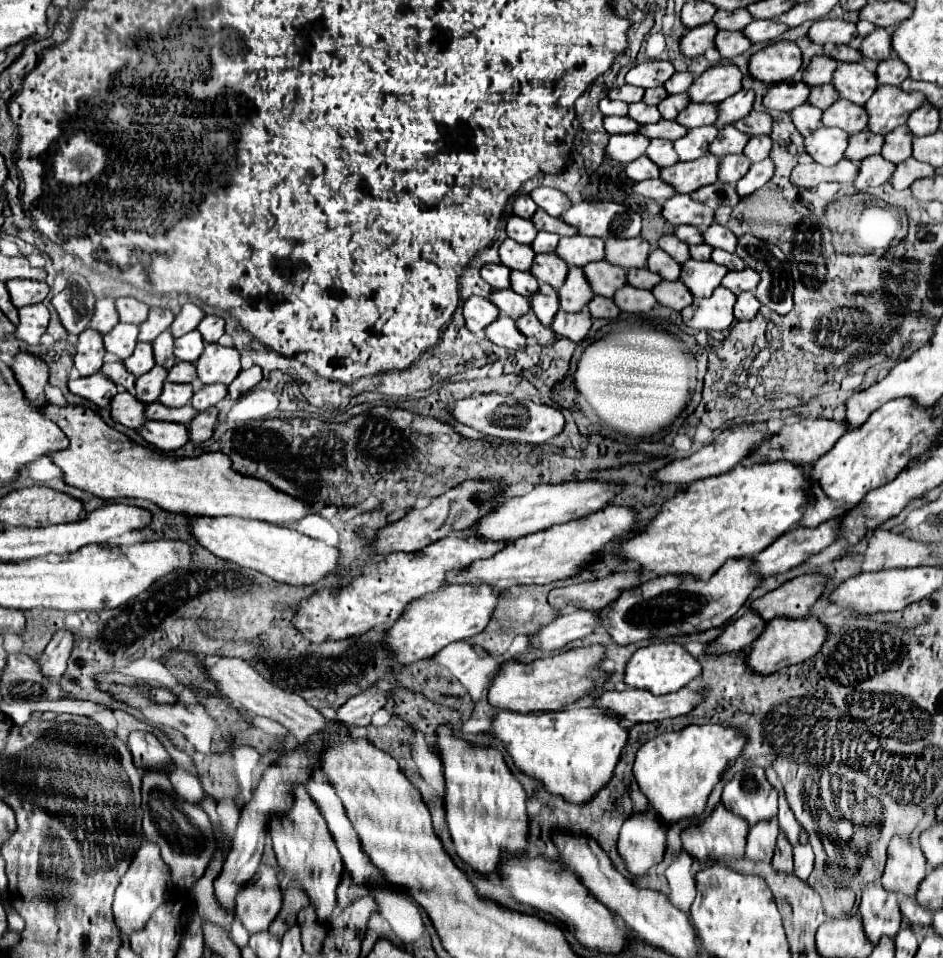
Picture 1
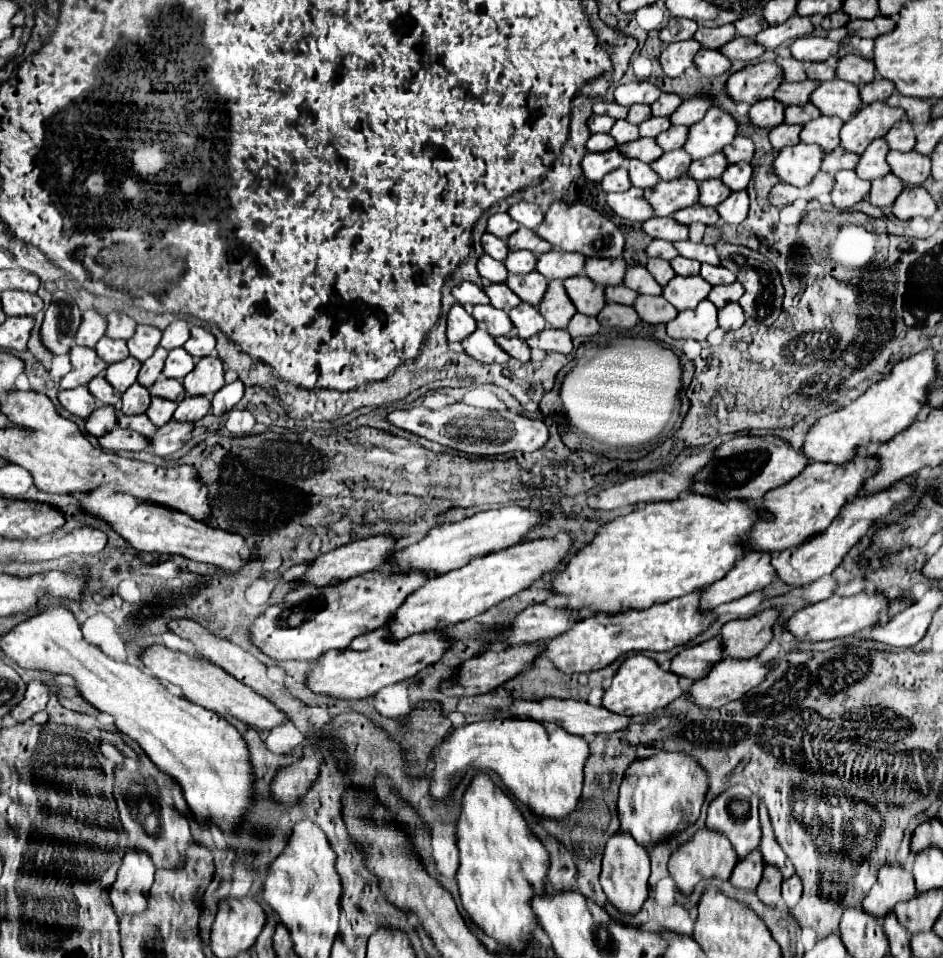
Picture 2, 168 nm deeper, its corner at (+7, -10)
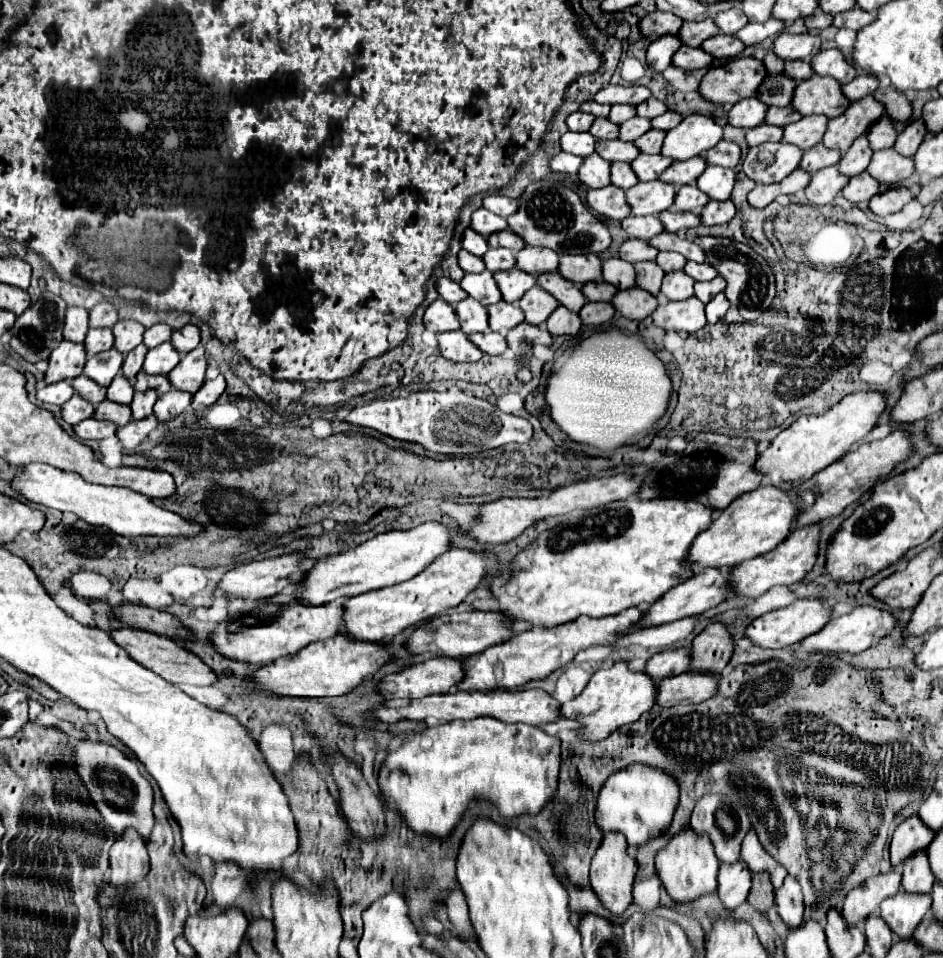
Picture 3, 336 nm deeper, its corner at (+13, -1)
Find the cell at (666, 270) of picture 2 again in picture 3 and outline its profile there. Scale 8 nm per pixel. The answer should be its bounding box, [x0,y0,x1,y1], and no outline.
[634,261,664,295]

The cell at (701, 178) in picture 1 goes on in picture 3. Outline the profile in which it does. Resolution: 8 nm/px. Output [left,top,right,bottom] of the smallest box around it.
[626,179,676,215]

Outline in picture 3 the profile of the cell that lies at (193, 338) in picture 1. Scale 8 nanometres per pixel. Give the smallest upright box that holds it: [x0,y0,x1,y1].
[142,341,180,375]

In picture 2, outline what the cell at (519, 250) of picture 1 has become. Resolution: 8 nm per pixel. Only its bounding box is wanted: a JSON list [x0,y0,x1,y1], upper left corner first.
[476,254,508,282]

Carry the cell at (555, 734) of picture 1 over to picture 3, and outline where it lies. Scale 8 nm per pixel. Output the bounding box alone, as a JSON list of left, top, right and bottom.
[378,717,560,837]

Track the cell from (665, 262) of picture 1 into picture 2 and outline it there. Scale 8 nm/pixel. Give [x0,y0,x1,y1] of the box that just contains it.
[624,266,662,296]

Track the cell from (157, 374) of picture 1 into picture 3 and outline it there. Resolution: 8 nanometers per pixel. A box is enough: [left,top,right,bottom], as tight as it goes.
[108,375,134,405]

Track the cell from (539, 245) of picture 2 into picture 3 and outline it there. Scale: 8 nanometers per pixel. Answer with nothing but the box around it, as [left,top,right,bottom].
[488,229,526,253]

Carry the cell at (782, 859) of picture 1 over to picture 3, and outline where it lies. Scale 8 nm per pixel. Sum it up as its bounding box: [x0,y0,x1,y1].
[748,873,774,913]

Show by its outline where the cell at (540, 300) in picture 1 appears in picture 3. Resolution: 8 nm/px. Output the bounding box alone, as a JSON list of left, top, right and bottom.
[488,301,524,333]

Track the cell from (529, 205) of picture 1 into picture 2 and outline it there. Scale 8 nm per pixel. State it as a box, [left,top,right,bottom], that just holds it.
[486,212,520,240]

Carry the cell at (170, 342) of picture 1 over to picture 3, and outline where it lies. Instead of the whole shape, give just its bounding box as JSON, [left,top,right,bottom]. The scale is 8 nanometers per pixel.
[122,343,148,383]

